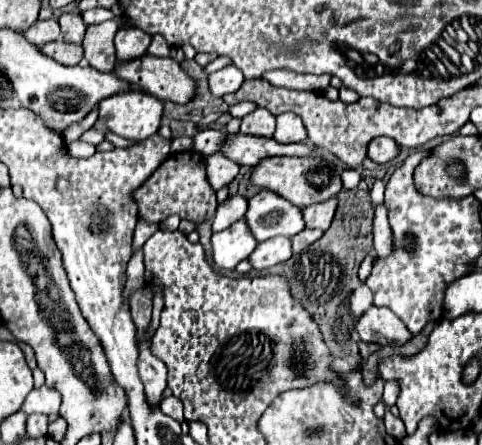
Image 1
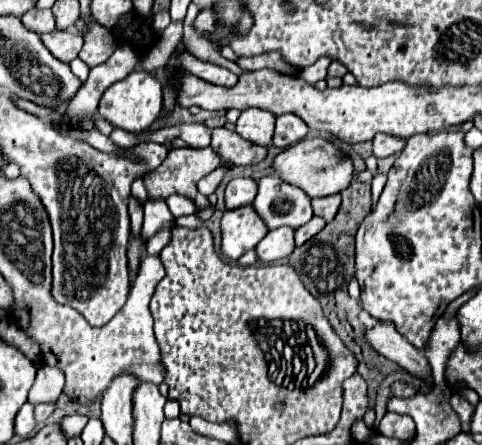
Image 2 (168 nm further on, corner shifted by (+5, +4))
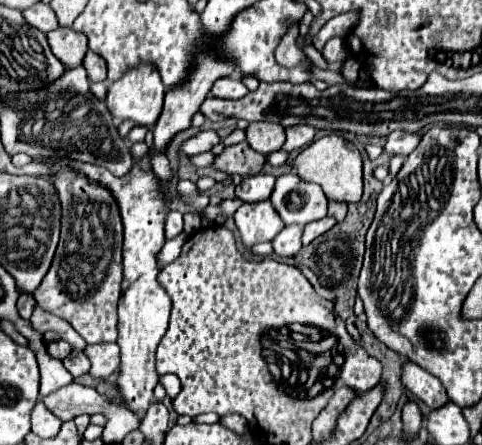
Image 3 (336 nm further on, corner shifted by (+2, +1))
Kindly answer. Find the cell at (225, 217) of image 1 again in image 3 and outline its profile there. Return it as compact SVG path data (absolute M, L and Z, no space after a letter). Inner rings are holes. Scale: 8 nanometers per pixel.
M257 173L251 177L245 177L237 187L235 187L235 195L237 199L241 199L243 203L257 203L257 201L265 201L269 199L271 191L275 185L275 177L273 175L265 175L265 173Z

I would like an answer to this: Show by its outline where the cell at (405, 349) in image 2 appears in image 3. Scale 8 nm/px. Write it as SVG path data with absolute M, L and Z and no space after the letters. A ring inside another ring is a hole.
M403 359L401 379L403 379L403 385L431 409L437 409L449 401L439 379L433 377L423 367L417 367L417 363L409 359Z

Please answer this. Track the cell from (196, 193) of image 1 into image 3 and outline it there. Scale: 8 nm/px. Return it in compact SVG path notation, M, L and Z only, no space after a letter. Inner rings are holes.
M247 141L243 143L237 143L237 145L231 145L231 147L225 147L221 155L217 155L213 159L213 169L217 171L223 171L227 175L241 175L241 177L247 177L247 175L257 175L265 165L265 155L253 151L249 147Z

